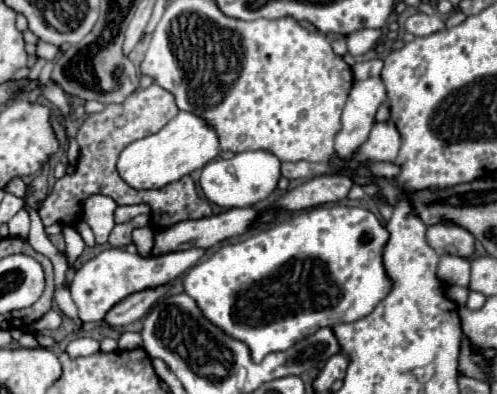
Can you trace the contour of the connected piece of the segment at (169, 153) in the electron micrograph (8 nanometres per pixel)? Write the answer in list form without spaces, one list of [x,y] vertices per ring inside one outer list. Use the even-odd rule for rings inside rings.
[[[178,112],[158,134],[140,138],[128,144],[118,158],[118,172],[122,180],[136,190],[162,188],[180,180],[182,176],[204,168],[220,154],[216,130],[200,116],[192,112]]]

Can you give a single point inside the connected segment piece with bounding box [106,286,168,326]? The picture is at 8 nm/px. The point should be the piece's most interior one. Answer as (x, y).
(134, 307)

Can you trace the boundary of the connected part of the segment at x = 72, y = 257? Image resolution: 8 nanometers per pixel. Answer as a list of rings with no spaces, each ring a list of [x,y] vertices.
[[[64,226],[64,238],[66,238],[66,262],[68,262],[68,270],[66,270],[66,284],[72,282],[74,276],[74,262],[80,258],[80,254],[84,252],[86,244],[82,240],[82,236],[78,234],[76,228],[72,226]]]

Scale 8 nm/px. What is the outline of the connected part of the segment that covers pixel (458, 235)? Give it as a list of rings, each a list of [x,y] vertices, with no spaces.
[[[436,222],[428,226],[426,240],[438,254],[456,254],[466,258],[474,252],[474,236],[452,222]]]

